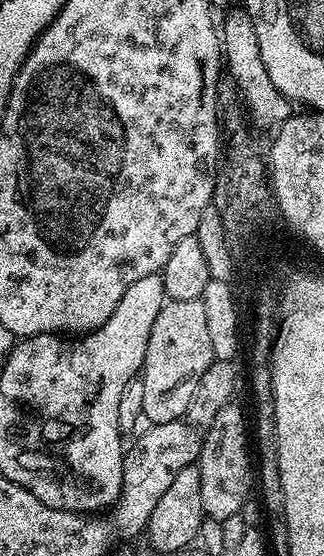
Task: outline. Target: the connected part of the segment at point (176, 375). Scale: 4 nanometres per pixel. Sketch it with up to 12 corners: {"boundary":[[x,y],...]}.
{"boundary":[[202,300],[164,301],[141,370],[143,416],[186,418],[214,360]]}

